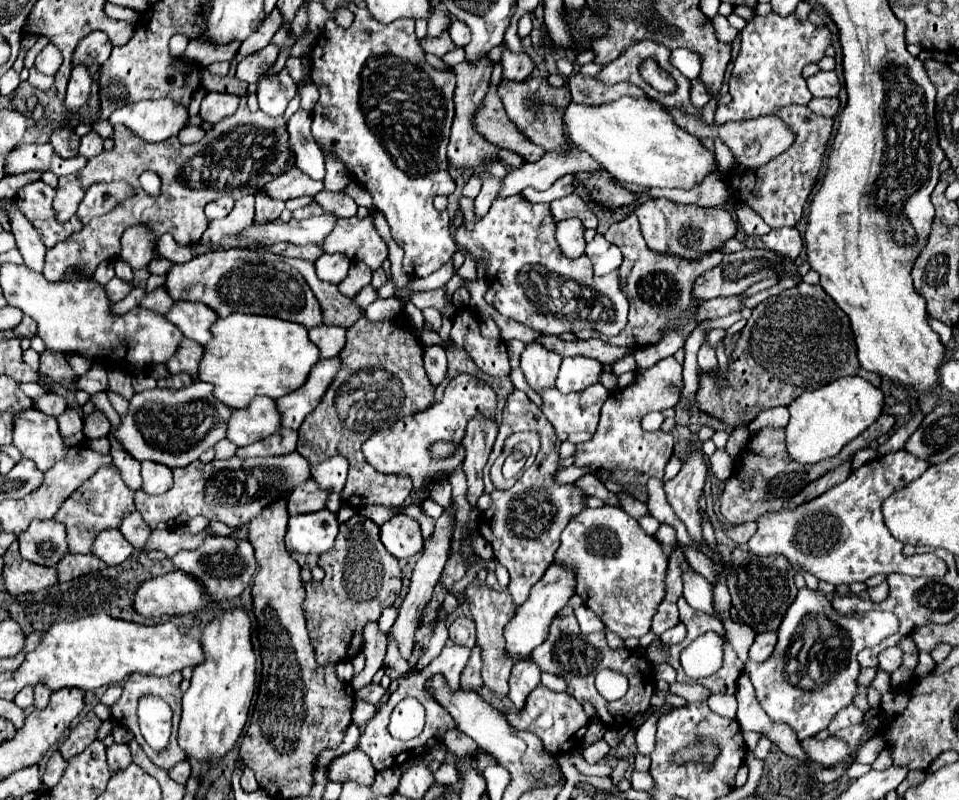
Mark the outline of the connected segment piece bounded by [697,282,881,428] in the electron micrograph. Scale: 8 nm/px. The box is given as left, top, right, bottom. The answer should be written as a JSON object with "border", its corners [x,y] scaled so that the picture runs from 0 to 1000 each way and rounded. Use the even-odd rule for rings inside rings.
{"border":[[[833,353],[829,360],[816,363],[812,370],[804,370],[785,385],[783,410],[779,405],[771,415],[771,425],[764,438],[764,450],[760,450],[760,468],[756,473],[760,475],[762,488],[756,488],[752,495],[746,485],[746,473],[733,468],[729,470],[727,503],[733,515],[739,515],[741,520],[754,525],[762,535],[771,535],[771,533],[779,533],[794,513],[800,513],[806,508],[821,508],[839,488],[852,488],[885,468],[894,468],[904,478],[908,478],[910,483],[919,480],[917,470],[910,470],[908,465],[902,465],[898,460],[894,450],[892,420],[881,390],[869,378],[869,373],[856,358],[844,358],[839,353]]]}

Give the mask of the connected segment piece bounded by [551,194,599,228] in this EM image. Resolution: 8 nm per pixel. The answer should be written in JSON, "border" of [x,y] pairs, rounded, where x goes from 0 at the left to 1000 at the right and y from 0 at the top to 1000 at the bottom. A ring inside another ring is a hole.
{"border":[[[595,243],[595,245],[575,253],[575,265],[581,278],[589,275],[589,273],[604,273],[610,285],[623,285],[623,280],[625,280],[623,268],[616,265],[612,253],[602,243]]]}

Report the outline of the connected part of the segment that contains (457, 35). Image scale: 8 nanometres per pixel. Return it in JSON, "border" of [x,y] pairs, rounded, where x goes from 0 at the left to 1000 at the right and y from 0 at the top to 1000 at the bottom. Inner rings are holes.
{"border":[[[477,28],[477,30],[470,33],[468,45],[470,45],[470,50],[472,50],[477,58],[485,58],[485,55],[489,55],[489,50],[491,50],[489,33],[487,33],[487,30],[481,30],[481,28]]]}

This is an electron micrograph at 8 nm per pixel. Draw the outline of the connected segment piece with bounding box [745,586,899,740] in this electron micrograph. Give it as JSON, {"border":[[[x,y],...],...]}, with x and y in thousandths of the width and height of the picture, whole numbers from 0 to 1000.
{"border":[[[842,733],[835,735],[812,783],[812,800],[806,820],[796,830],[779,828],[777,833],[787,858],[789,878],[794,878],[794,885],[806,903],[823,905],[833,925],[850,920],[867,905],[877,885],[889,880],[898,840],[894,818],[900,810],[919,805],[935,788],[937,775],[931,765],[910,763],[879,770],[869,763],[860,743],[844,738]]]}

